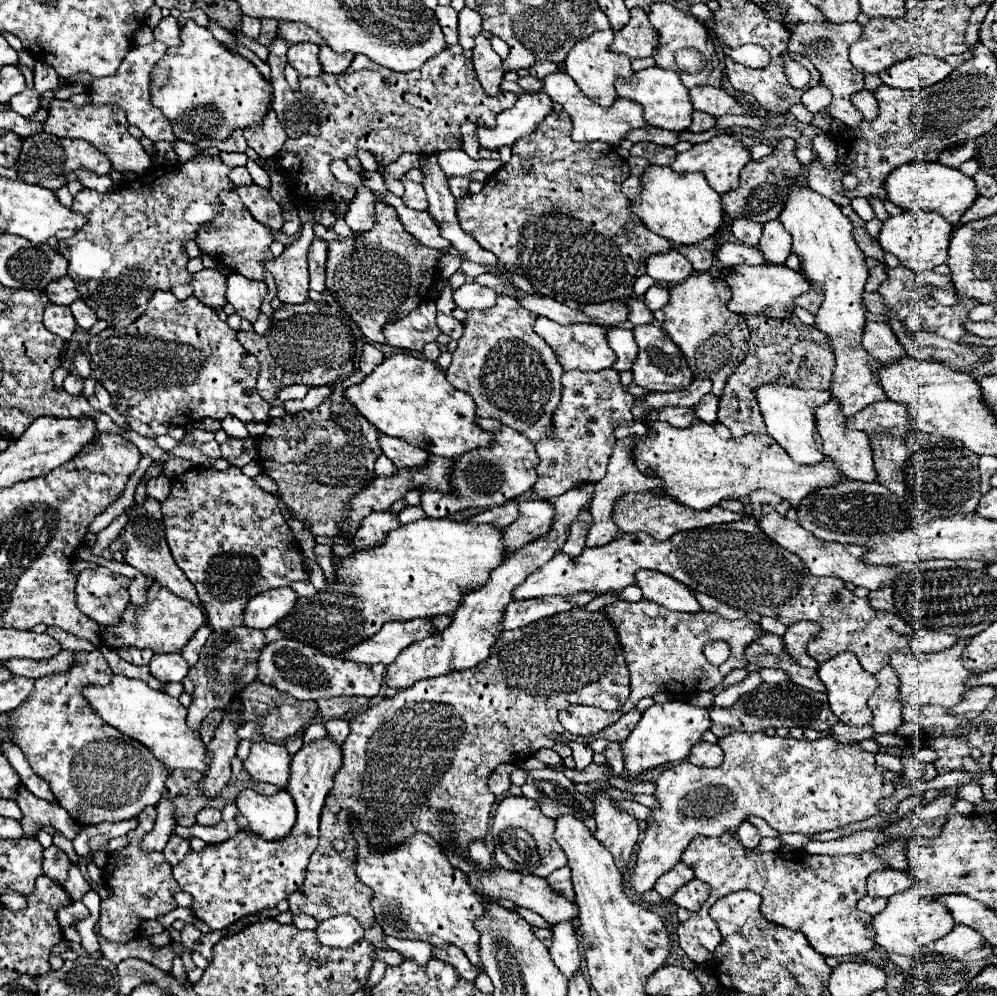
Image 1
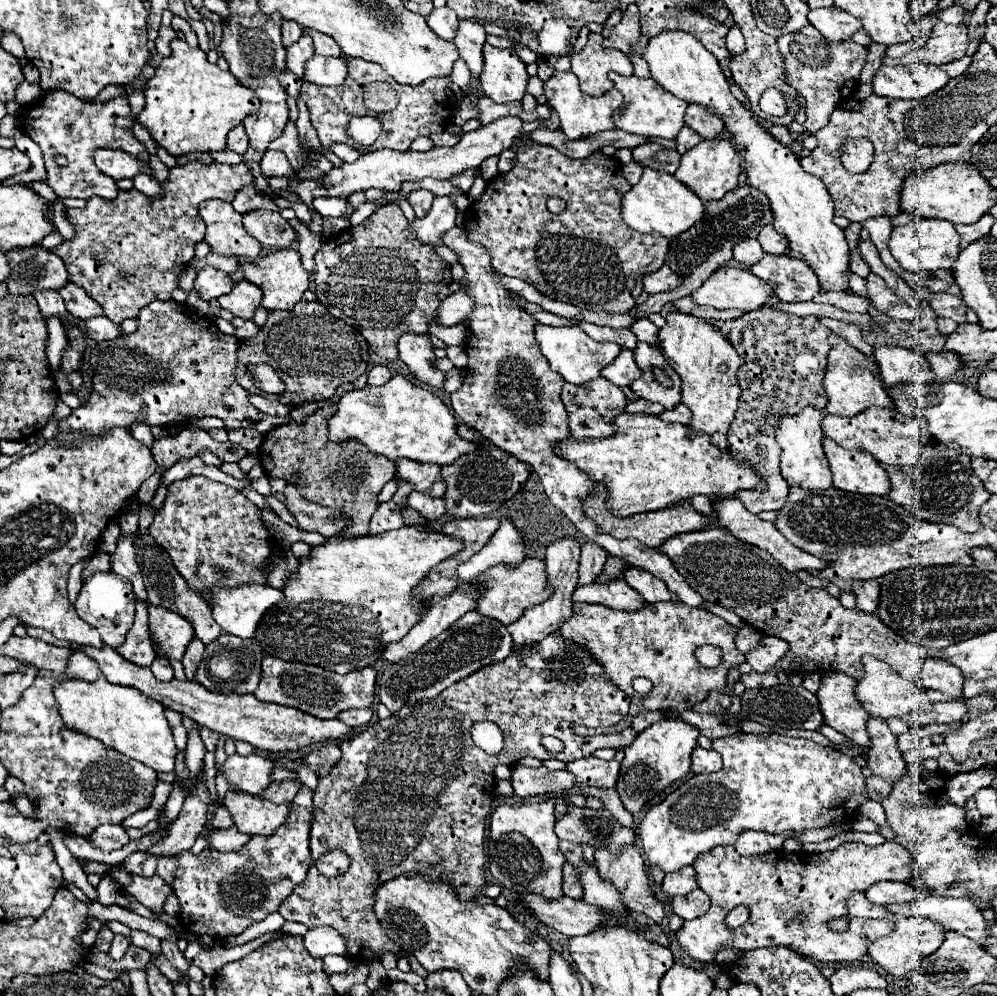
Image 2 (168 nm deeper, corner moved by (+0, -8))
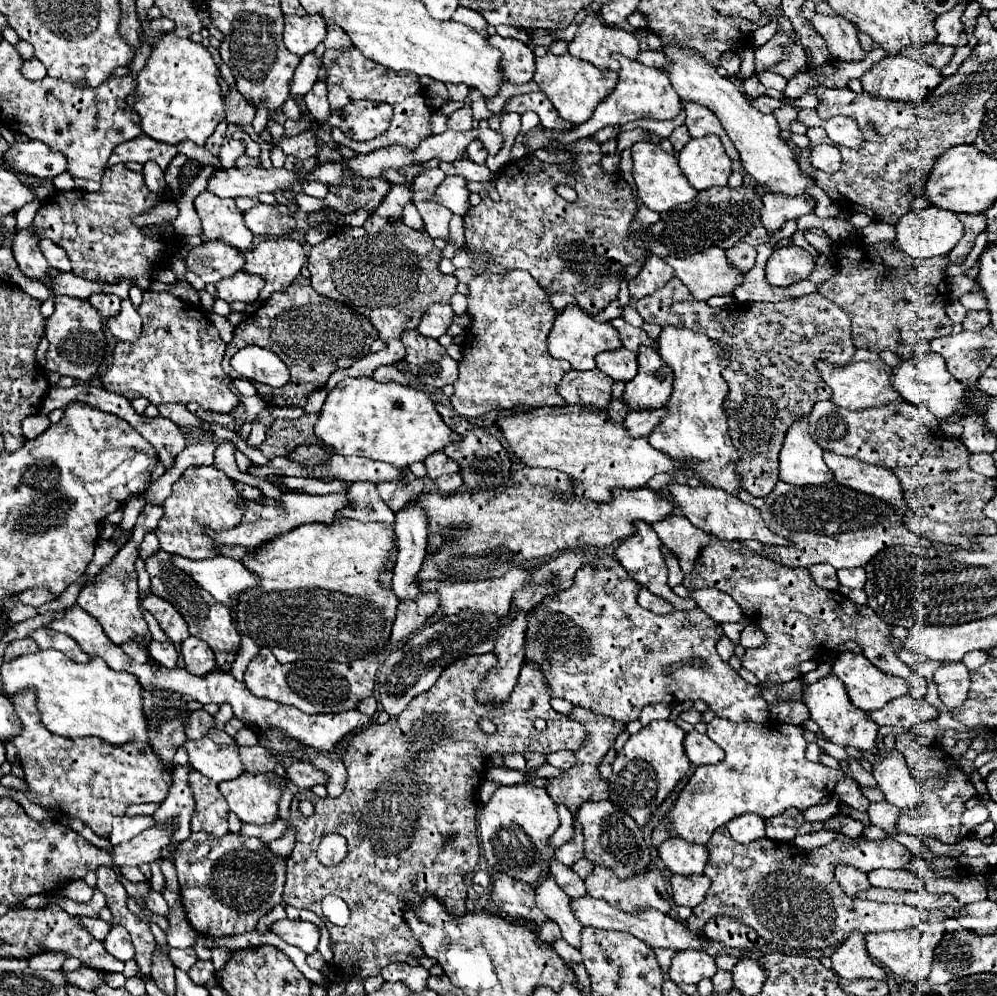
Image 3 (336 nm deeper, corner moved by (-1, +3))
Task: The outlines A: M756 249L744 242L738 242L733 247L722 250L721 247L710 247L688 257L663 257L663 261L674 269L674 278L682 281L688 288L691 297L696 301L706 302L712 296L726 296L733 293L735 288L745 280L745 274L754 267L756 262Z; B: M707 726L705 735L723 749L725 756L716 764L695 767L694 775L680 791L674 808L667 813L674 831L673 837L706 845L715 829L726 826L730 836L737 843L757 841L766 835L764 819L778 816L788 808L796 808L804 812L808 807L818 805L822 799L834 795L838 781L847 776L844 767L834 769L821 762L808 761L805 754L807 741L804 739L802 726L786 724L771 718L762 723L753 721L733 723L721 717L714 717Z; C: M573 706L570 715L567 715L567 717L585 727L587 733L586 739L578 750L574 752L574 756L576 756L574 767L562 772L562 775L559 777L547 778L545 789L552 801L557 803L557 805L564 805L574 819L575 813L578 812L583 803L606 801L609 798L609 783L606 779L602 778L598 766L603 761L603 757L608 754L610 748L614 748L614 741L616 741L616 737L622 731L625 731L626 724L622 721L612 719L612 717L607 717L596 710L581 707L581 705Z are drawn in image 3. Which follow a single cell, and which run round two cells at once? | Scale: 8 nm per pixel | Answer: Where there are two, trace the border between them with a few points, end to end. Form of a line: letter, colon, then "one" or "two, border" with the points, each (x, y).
A: two, border (725, 250), (724, 254), (727, 259), (744, 274)
B: two, border (763, 819), (758, 814), (744, 812), (741, 815), (735, 816), (724, 825)
C: one

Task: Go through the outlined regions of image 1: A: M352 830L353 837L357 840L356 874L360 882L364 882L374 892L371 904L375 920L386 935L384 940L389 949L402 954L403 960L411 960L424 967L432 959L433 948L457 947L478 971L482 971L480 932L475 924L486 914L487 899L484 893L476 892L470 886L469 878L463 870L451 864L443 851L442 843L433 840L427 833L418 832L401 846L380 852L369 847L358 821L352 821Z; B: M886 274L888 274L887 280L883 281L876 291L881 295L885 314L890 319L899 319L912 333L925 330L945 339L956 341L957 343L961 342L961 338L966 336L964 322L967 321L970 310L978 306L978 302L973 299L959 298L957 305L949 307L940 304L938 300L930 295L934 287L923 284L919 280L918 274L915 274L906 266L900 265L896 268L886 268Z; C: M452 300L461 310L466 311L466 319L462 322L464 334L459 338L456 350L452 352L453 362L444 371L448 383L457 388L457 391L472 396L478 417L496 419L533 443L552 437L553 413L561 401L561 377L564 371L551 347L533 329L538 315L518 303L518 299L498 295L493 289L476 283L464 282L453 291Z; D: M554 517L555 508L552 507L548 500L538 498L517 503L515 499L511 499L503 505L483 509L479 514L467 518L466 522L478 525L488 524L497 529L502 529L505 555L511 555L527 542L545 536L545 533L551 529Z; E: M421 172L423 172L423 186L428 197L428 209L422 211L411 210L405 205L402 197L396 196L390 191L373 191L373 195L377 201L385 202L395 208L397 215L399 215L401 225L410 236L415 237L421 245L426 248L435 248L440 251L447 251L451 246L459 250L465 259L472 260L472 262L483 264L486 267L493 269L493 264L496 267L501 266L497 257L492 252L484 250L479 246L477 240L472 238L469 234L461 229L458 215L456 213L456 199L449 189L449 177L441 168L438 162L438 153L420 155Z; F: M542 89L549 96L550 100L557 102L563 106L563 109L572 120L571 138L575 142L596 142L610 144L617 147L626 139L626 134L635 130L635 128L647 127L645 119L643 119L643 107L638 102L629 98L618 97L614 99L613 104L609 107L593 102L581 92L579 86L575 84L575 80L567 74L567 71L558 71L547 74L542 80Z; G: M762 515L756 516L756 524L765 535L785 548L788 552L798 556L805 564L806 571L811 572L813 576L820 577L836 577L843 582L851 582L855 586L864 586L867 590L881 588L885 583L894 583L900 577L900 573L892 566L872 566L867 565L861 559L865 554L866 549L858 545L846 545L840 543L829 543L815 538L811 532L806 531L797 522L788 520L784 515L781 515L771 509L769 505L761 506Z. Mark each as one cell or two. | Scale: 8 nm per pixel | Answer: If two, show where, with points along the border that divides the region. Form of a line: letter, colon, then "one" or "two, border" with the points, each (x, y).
A: two, border (386, 937), (393, 936), (409, 940), (421, 940), (432, 948)
B: one
C: two, border (497, 294), (494, 304), (490, 307), (485, 309), (473, 308), (466, 311)
D: two, border (518, 503), (516, 518), (502, 529)
E: two, border (427, 210), (438, 224), (440, 233), (452, 245)
F: one
G: one

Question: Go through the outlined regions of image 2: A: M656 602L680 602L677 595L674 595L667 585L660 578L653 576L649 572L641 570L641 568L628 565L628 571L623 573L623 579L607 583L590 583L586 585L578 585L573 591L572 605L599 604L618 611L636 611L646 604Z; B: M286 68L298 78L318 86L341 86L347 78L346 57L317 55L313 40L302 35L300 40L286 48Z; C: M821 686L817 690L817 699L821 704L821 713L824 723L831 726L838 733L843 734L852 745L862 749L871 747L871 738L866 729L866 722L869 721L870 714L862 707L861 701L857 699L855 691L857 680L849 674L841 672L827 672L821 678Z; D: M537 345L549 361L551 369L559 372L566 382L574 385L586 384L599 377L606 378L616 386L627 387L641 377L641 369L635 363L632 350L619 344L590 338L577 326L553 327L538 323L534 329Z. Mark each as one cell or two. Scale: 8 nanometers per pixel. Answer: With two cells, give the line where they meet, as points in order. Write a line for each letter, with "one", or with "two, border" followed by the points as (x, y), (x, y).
A: two, border (621, 579), (624, 579), (647, 603)
B: two, border (316, 53), (304, 65), (302, 78)
C: one
D: two, border (622, 349), (613, 361), (600, 372), (601, 376)

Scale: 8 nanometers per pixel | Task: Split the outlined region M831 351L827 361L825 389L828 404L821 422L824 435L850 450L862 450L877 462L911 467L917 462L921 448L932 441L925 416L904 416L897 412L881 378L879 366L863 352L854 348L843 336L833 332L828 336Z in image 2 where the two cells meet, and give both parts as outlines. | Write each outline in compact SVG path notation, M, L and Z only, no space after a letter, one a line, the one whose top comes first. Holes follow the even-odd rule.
M833 332L828 336L831 351L827 361L825 379L822 388L825 389L828 404L824 408L826 413L837 417L852 417L864 412L869 407L893 408L886 387L881 378L879 366L863 352L854 348L843 336Z
M873 406L852 417L837 417L825 412L821 428L824 435L840 446L868 452L877 462L897 467L911 467L917 462L921 448L933 440L925 416L904 416L894 407Z

